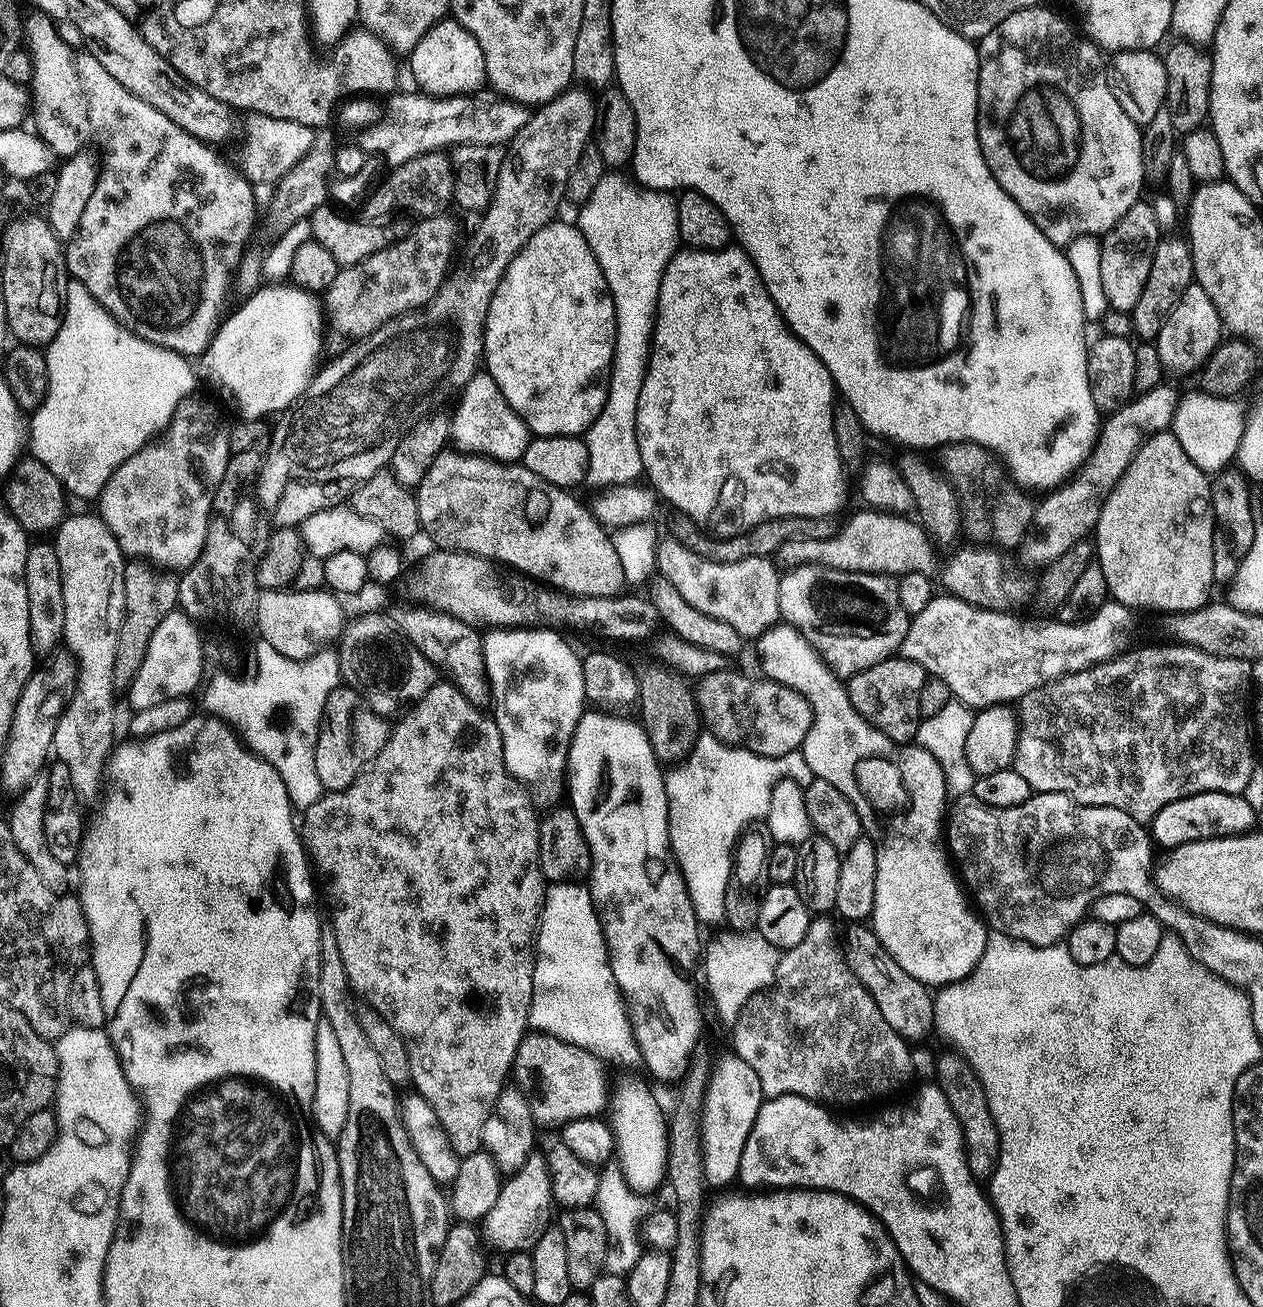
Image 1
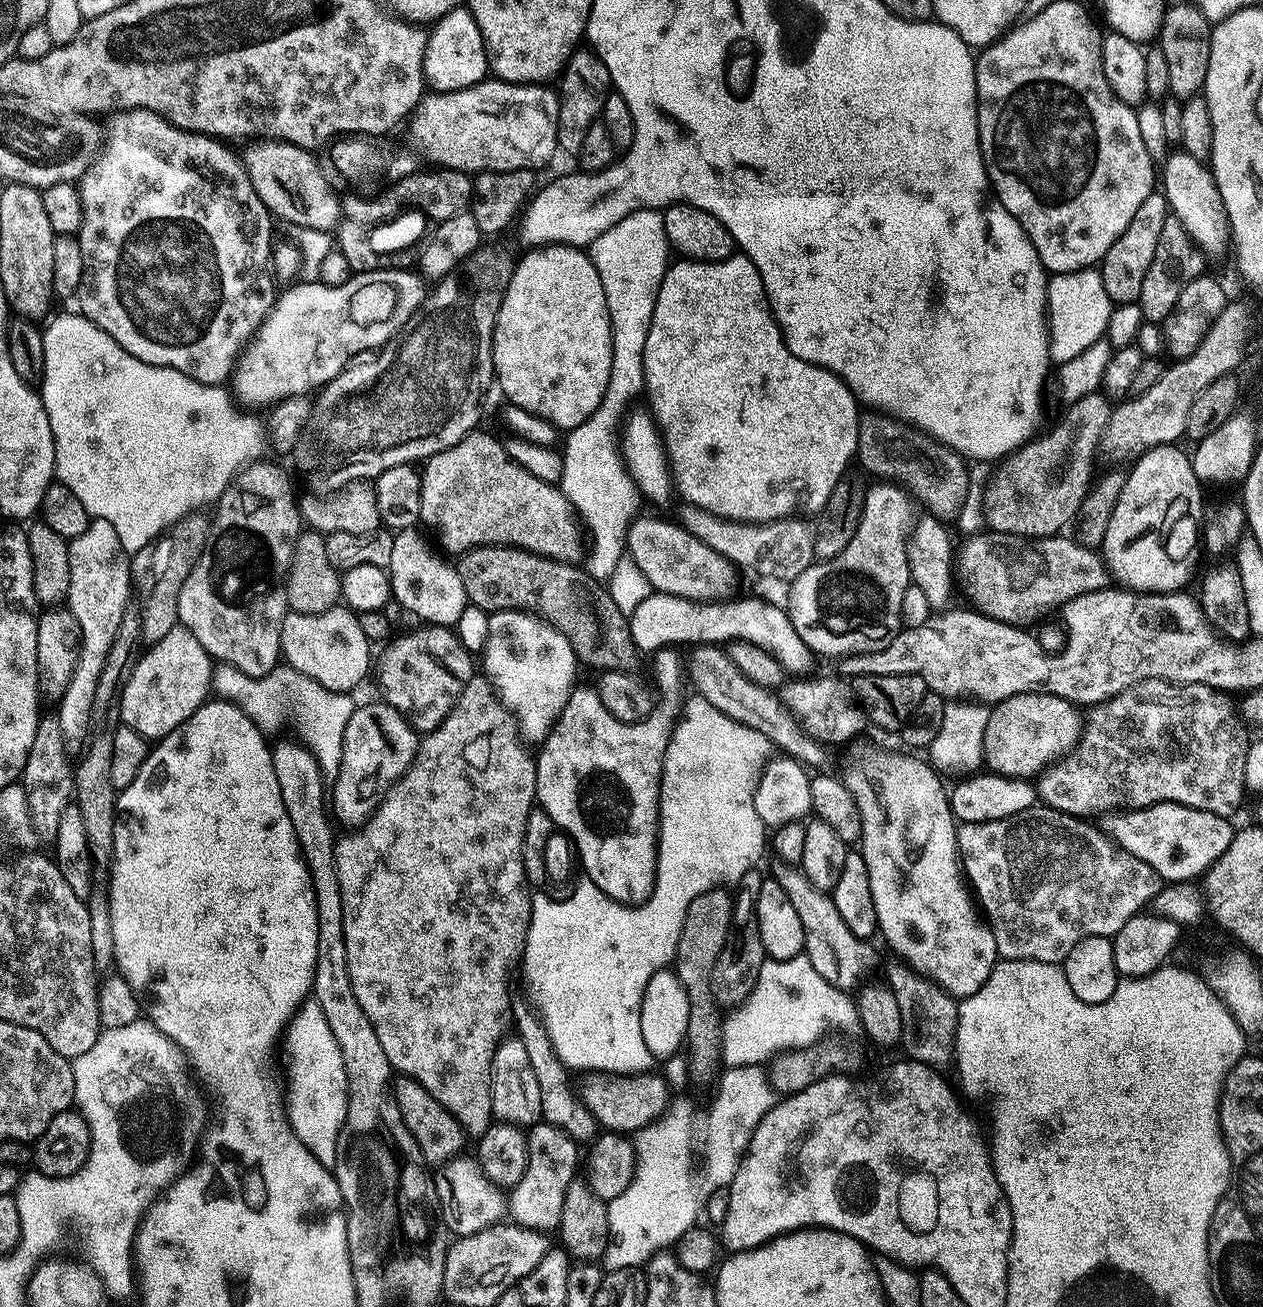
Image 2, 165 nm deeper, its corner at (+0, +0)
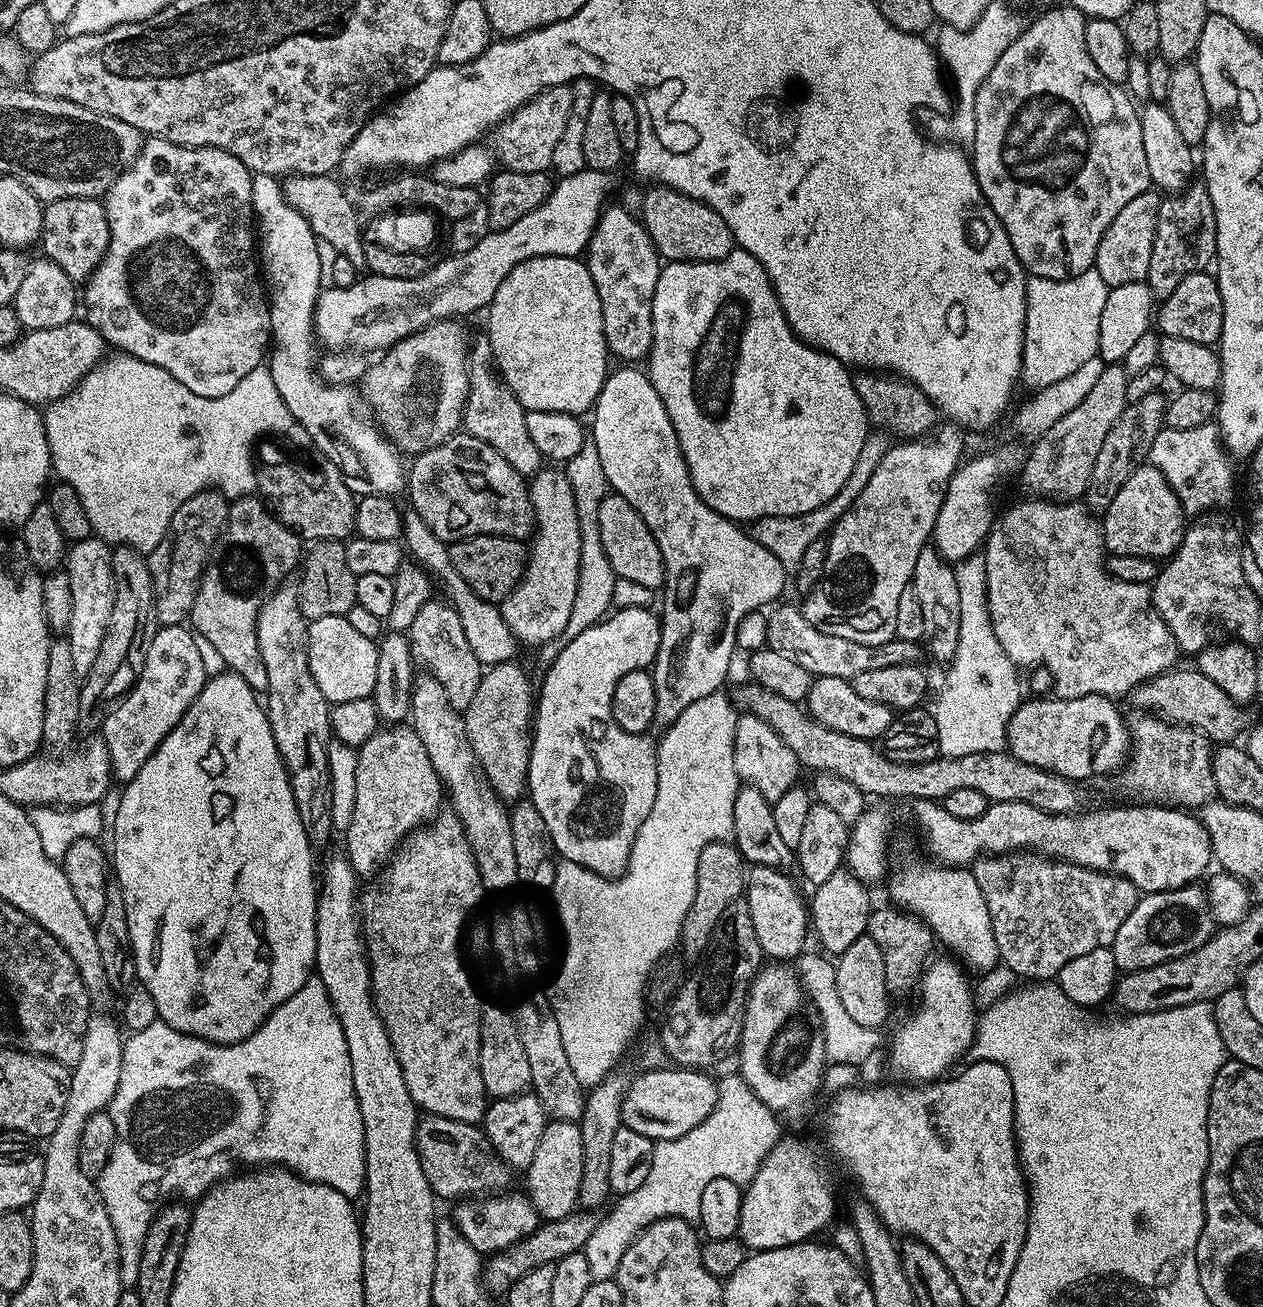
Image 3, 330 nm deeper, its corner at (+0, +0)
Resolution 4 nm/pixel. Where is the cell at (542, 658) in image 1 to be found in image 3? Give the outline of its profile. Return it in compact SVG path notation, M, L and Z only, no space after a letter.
M541 467L531 477L528 493L532 499L532 512L536 515L530 537L530 555L524 566L524 579L502 601L499 609L506 618L506 626L510 626L521 645L539 646L558 638L562 630L566 630L570 610L574 610L574 594L580 577L582 534L572 487L559 467Z

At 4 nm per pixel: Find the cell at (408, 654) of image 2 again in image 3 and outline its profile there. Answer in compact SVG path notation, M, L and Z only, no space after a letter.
M432 598L422 606L406 635L408 643L412 645L413 661L440 683L442 690L446 690L446 698L457 710L463 710L470 706L470 701L478 690L482 666L478 658L474 658L470 642L466 642L462 618L458 618L456 609L447 602L439 604L436 600Z

